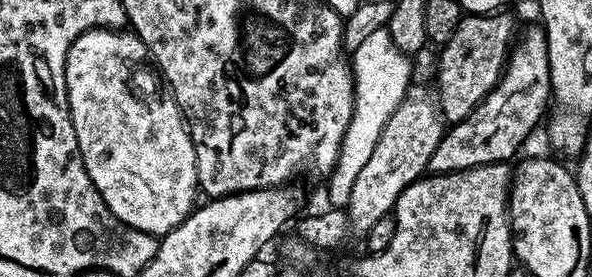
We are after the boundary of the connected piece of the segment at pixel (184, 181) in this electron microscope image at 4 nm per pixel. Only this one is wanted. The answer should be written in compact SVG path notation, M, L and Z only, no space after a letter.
M94 27L76 37L68 49L66 96L84 169L108 209L132 229L161 237L190 216L196 206L194 194L197 196L200 188L194 142L190 139L182 111L173 95L158 92L159 80L154 80L146 72L149 67L152 67L150 52L139 35L126 29L112 31Z

